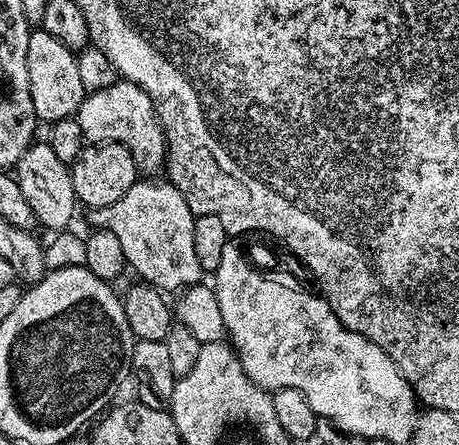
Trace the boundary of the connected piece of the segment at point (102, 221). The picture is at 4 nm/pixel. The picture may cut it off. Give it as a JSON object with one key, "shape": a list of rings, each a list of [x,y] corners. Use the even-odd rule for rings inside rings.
{"shape":[[[140,179],[116,203],[108,207],[89,210],[94,229],[112,231],[120,239],[124,259],[131,270],[139,273],[147,285],[163,291],[181,291],[197,285],[204,274],[196,260],[196,247],[192,244],[195,213],[188,207],[184,195],[166,179]]]}

